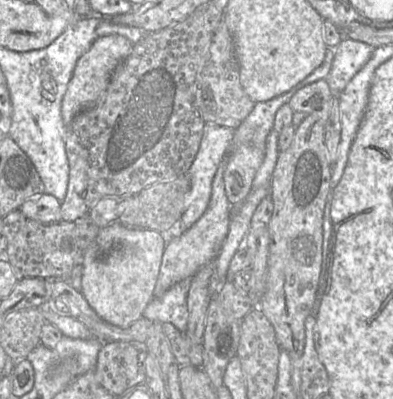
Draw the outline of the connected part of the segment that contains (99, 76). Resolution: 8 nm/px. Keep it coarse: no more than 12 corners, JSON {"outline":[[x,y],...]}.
{"outline":[[97,38],[77,61],[61,104],[65,126],[94,105],[133,44]]}

